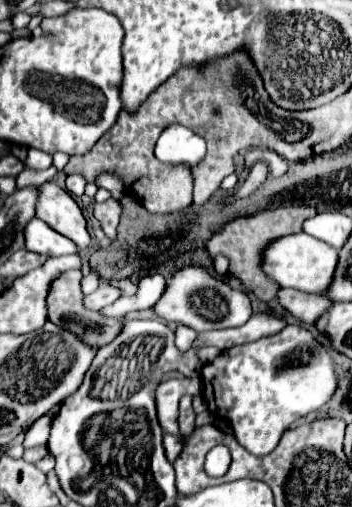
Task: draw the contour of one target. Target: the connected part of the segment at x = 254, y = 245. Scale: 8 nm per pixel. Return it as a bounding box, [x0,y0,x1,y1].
[207,206,317,302]

